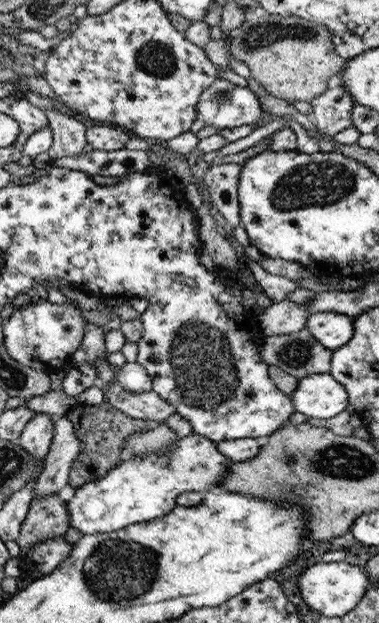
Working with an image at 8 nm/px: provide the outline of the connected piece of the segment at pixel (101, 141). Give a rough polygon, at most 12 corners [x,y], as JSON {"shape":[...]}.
{"shape":[[88,124],[88,145],[117,151],[133,137],[124,127]]}

